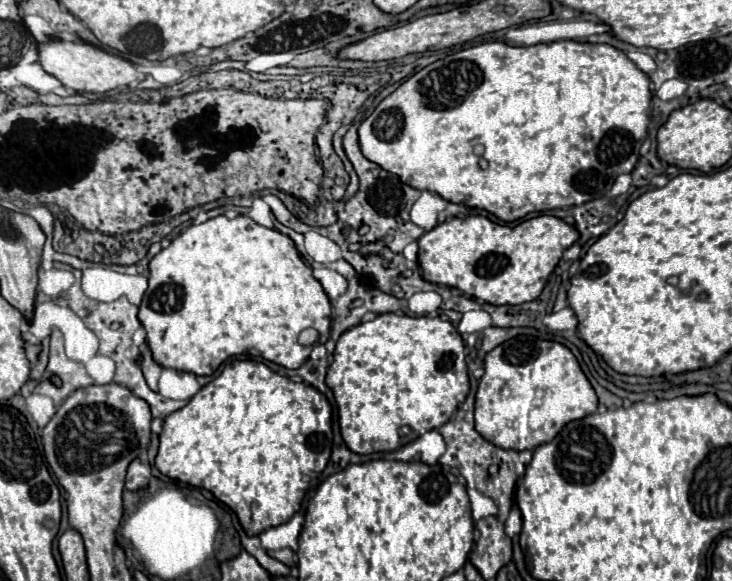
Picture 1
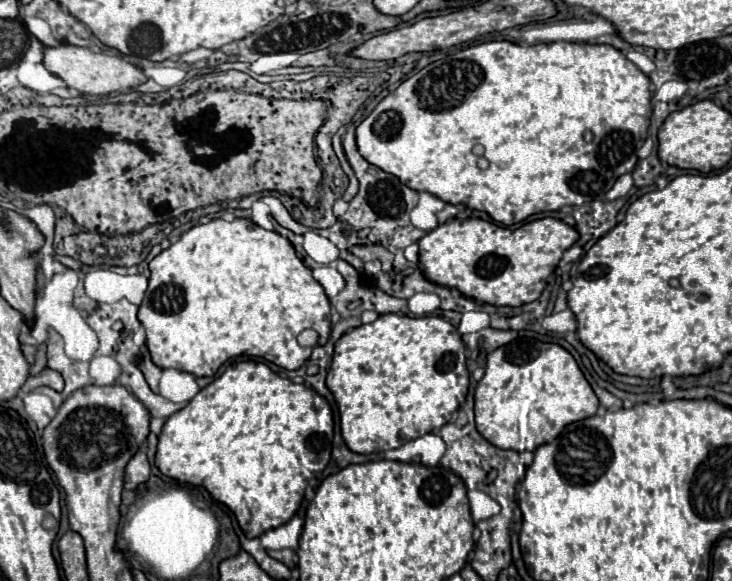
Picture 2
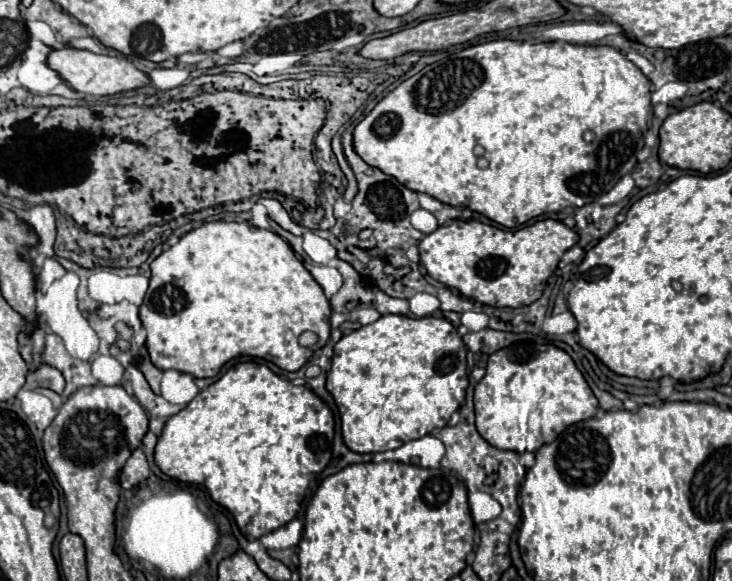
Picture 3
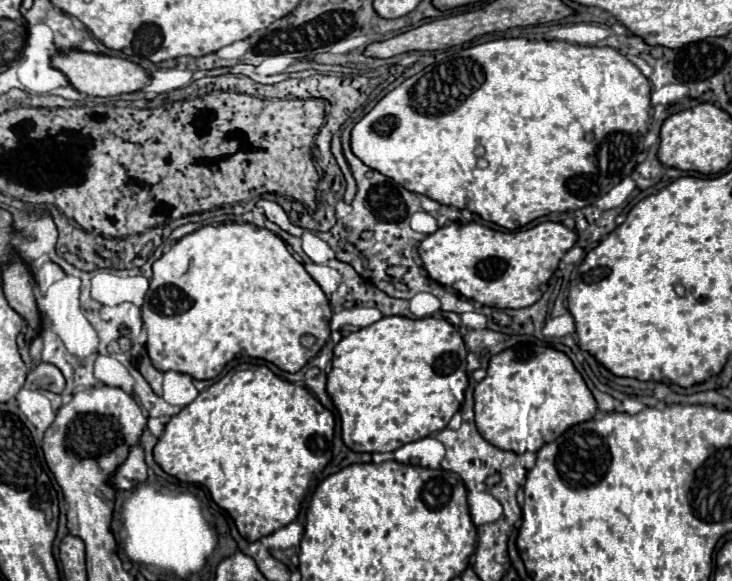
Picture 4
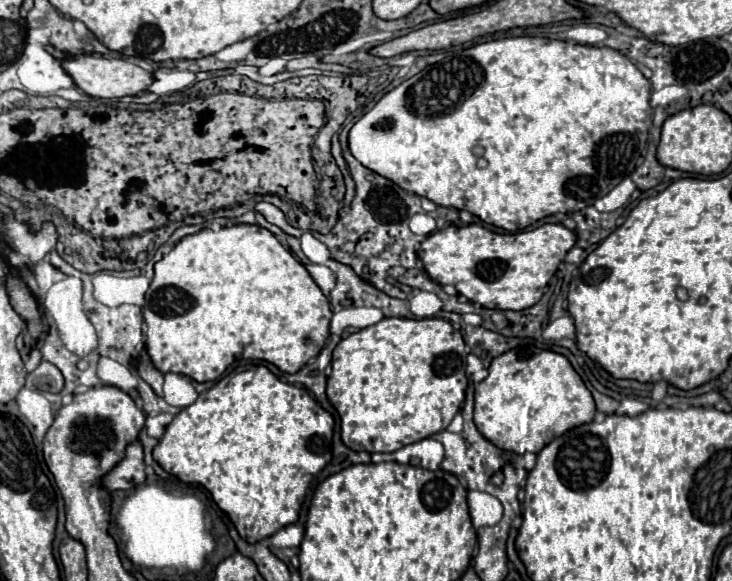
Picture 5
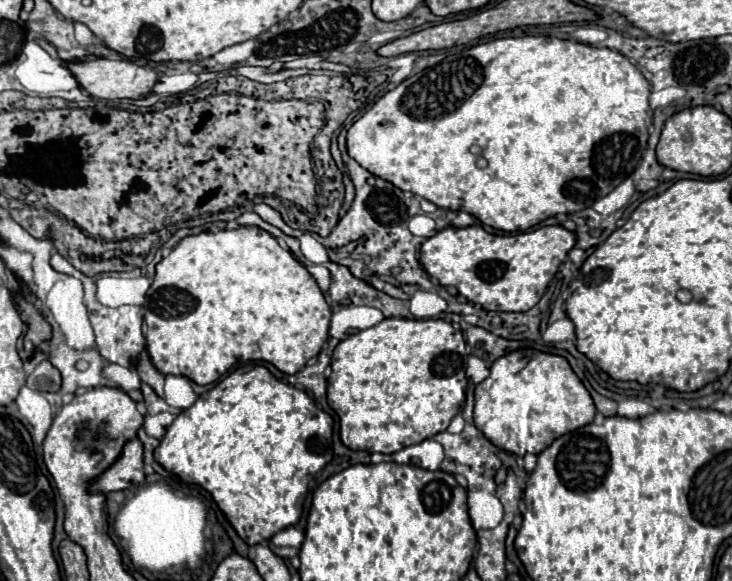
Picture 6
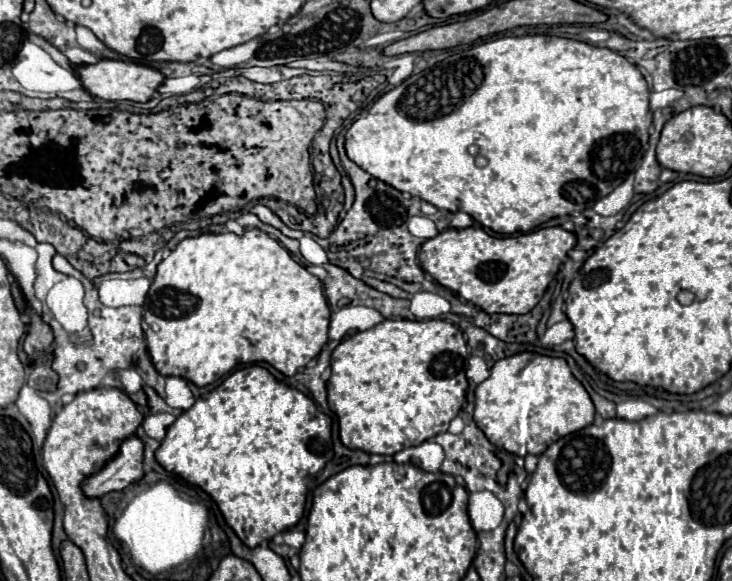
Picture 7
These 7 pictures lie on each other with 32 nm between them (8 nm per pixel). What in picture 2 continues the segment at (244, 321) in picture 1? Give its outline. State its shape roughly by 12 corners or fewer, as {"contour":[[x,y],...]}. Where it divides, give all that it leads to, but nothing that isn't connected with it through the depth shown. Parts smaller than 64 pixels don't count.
{"contour":[[252,220],[198,224],[150,262],[152,362],[306,364],[330,300]]}

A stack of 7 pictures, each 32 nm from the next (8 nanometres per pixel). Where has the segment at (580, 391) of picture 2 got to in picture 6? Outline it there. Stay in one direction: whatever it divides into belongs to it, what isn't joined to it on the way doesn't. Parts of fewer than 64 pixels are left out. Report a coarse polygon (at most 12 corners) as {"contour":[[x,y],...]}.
{"contour":[[516,350],[476,386],[474,424],[516,456],[594,420],[562,356]]}

